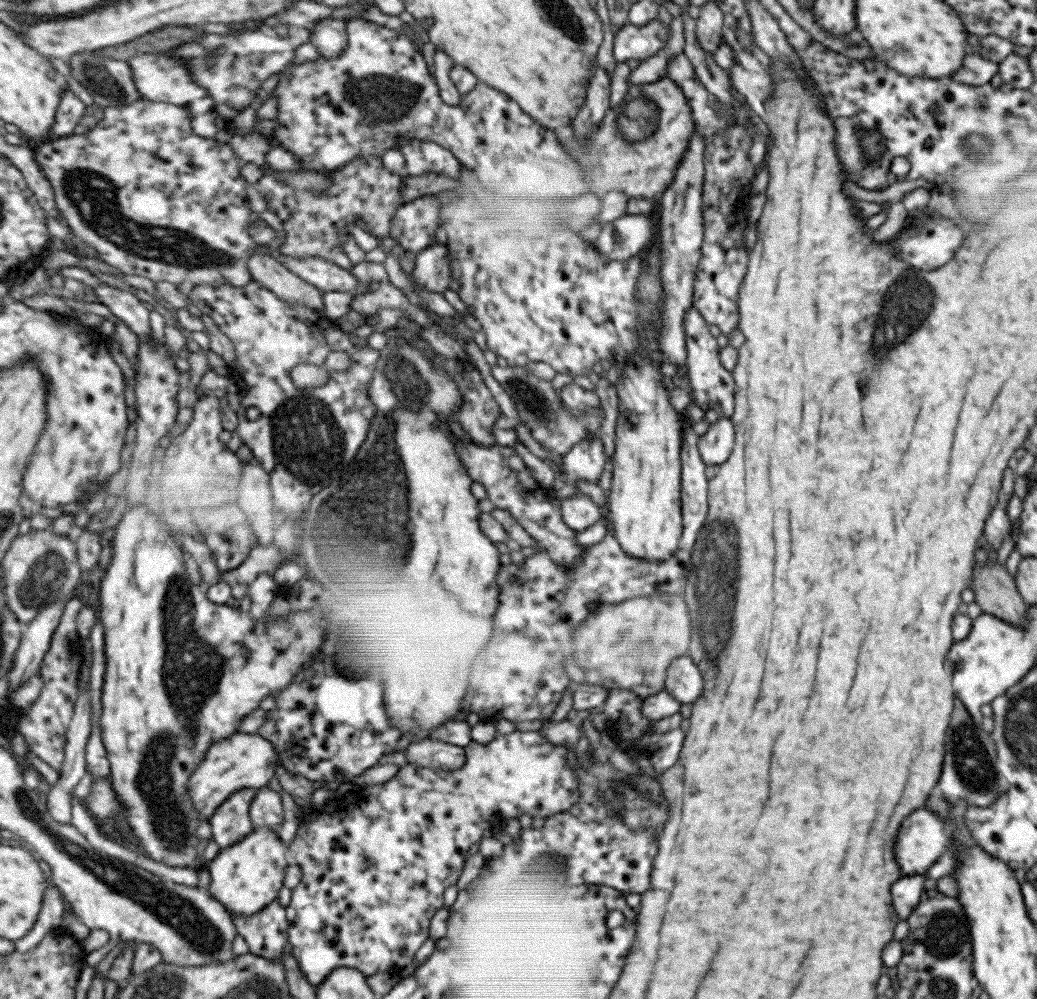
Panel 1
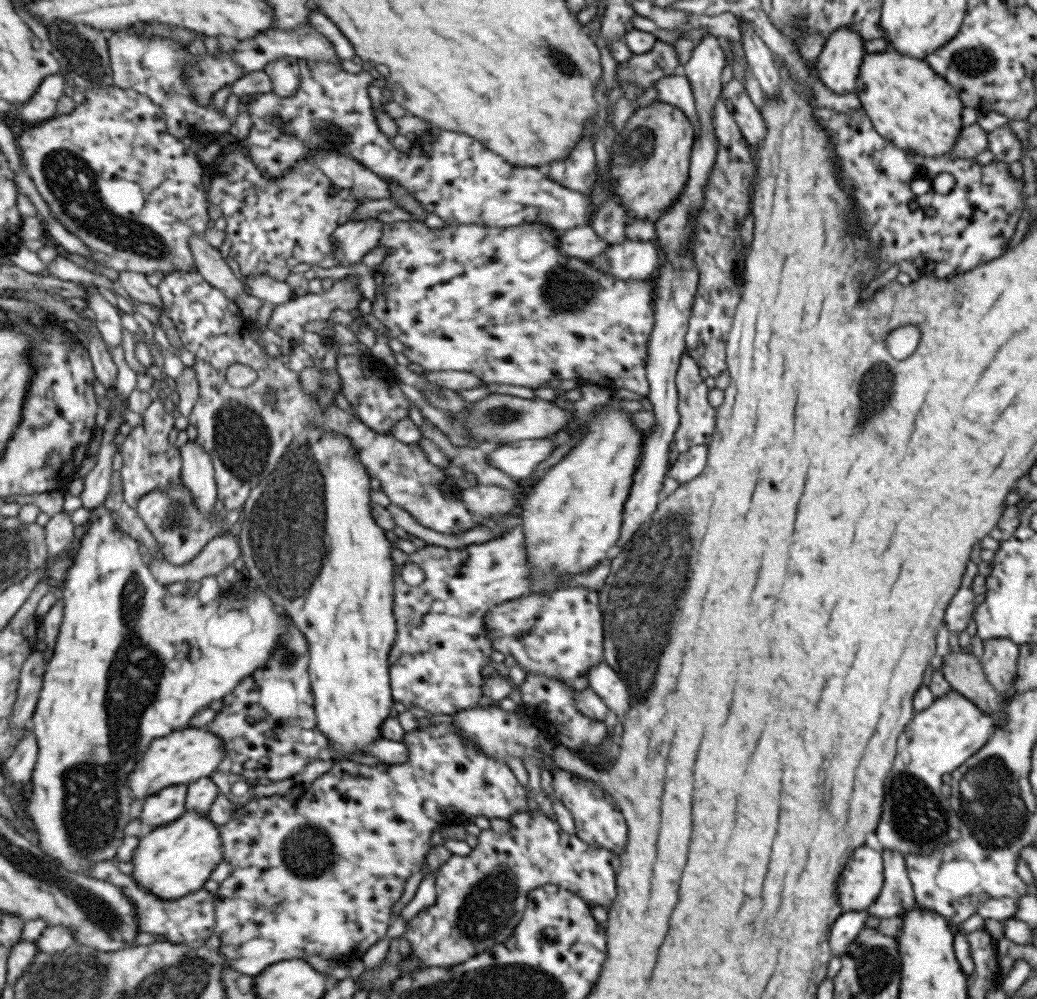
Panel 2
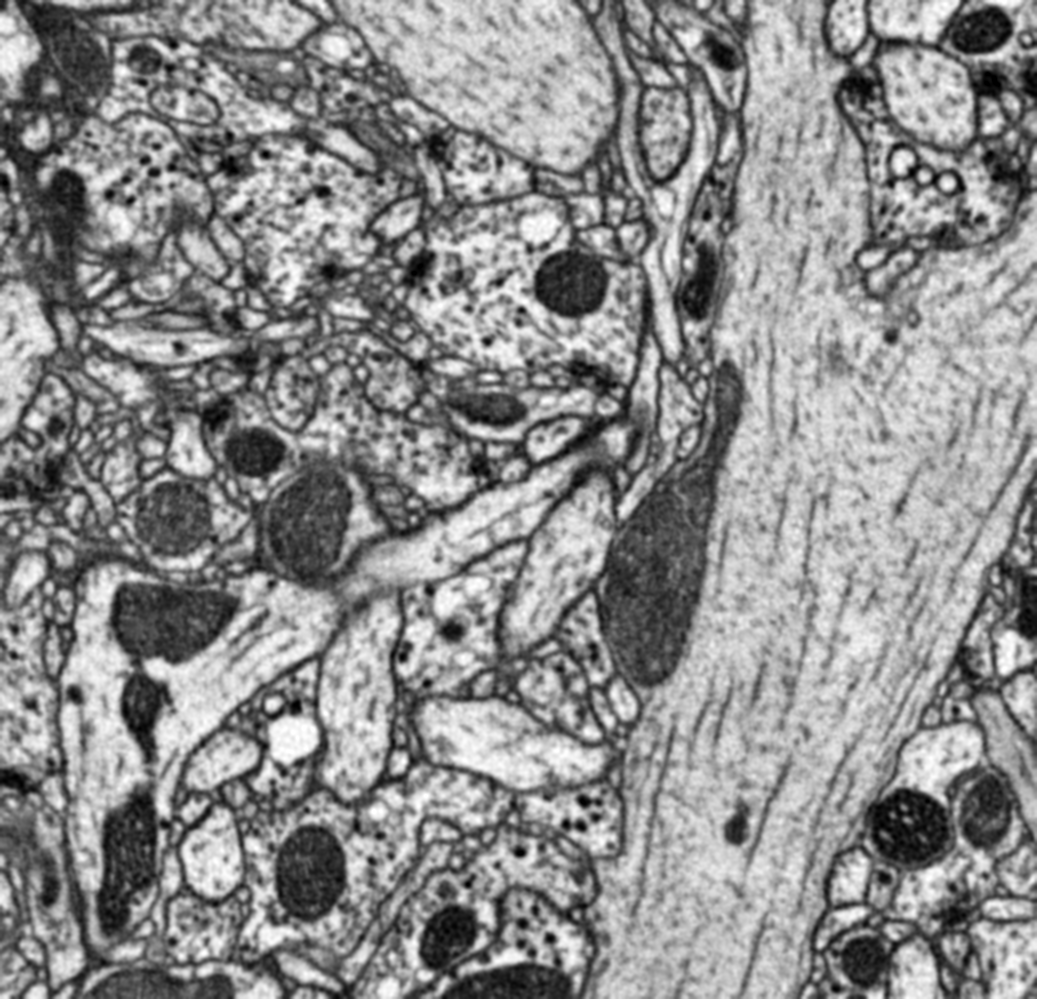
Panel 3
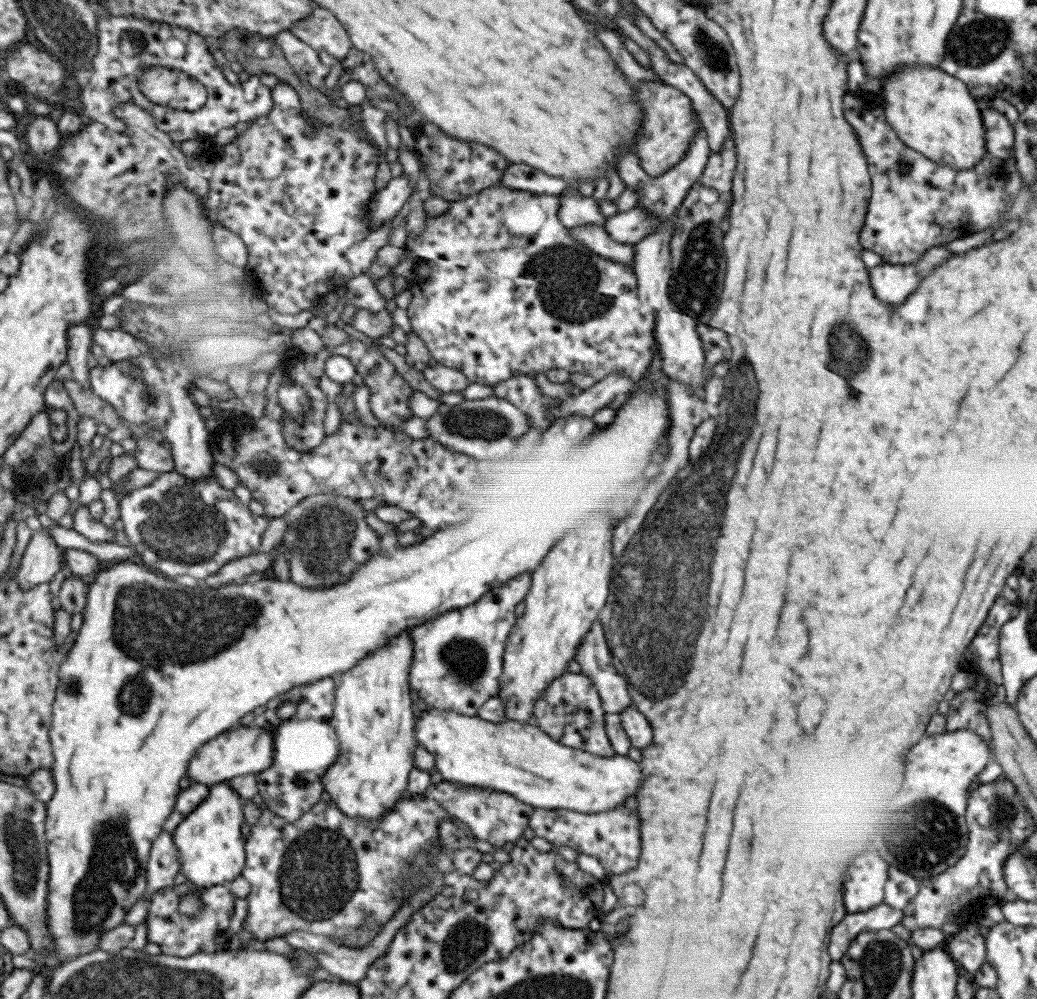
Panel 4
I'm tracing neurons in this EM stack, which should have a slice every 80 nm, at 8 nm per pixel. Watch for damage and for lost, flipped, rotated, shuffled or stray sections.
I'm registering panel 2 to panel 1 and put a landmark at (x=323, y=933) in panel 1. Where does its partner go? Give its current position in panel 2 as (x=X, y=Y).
(x=254, y=925)

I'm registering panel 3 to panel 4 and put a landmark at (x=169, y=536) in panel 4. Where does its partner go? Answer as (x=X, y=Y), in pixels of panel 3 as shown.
(x=161, y=531)

